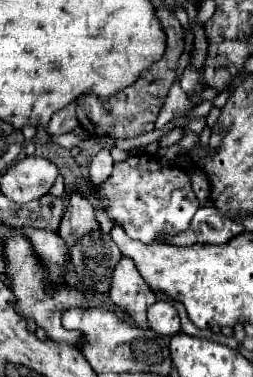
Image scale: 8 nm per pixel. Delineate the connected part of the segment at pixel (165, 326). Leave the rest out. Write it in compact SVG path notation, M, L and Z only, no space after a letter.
M158 300L148 308L148 324L160 336L172 336L180 332L180 316L170 302Z

